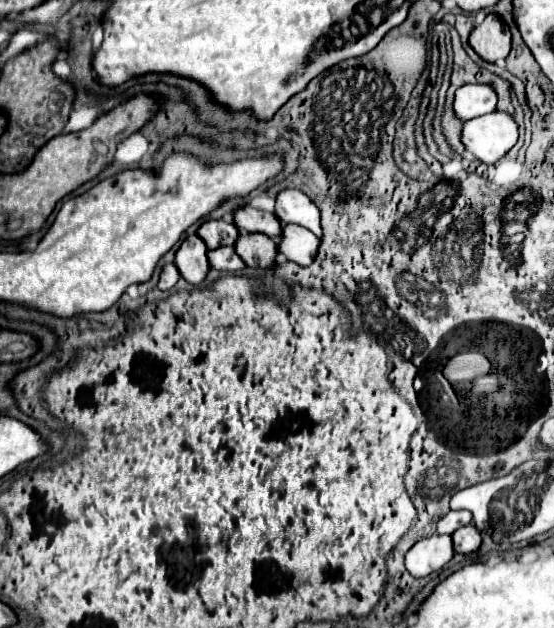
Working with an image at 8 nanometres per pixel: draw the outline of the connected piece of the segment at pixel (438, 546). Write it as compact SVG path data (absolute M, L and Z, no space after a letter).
M431 535L417 541L407 551L405 567L413 577L425 577L449 563L453 553L453 541L449 535Z

